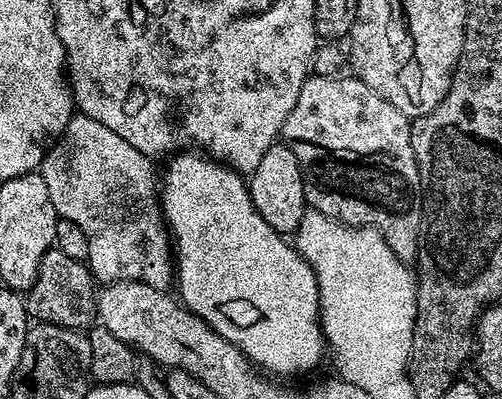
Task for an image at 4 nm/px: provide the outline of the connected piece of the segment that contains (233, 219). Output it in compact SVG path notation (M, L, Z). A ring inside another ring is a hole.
M196 153L185 154L176 161L177 163L169 169L168 176L165 179L163 176L162 179L162 210L170 228L171 238L174 240L174 283L177 288L180 286L179 302L204 321L210 329L214 329L214 333L218 333L230 345L239 349L261 372L272 377L280 377L276 375L304 375L307 371L314 370L319 365L320 358L326 355L324 332L320 330L320 294L314 269L285 236L270 229L270 225L262 221L262 213L254 209L245 176L240 172L224 166L223 163L211 157L201 157Z

